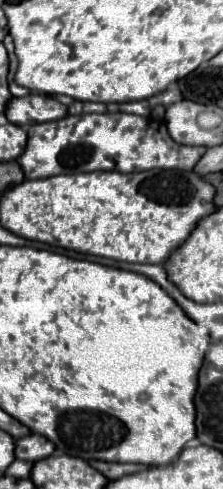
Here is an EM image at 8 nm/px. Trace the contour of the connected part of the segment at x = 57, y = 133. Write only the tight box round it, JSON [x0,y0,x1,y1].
[18,113,206,179]

